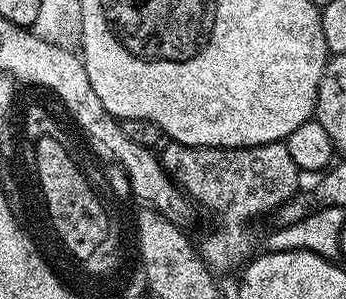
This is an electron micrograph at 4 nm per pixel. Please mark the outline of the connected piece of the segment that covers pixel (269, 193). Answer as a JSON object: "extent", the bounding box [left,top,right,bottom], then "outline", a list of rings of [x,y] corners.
{"extent":[161,142,301,272],"outline":[[[168,142],[166,146],[161,151],[161,162],[167,174],[200,208],[208,207],[219,218],[219,224],[203,240],[198,240],[199,254],[203,256],[212,272],[234,272],[234,267],[238,268],[252,254],[251,235],[247,232],[246,223],[258,215],[270,216],[276,207],[283,204],[283,200],[291,198],[300,190],[301,172],[293,157],[289,157],[286,142],[262,143],[256,147],[190,147],[172,142]]]}

